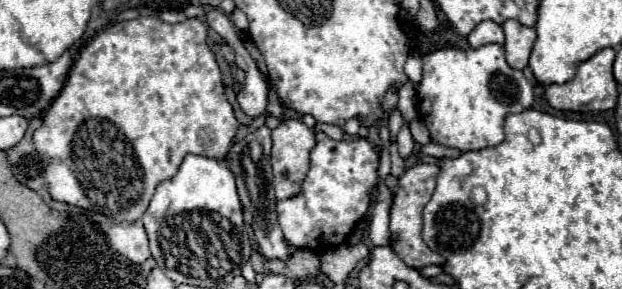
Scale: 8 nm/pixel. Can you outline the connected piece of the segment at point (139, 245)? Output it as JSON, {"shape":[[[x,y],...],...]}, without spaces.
{"shape":[[[142,222],[132,224],[116,224],[108,230],[108,238],[114,246],[114,250],[122,256],[126,256],[134,264],[142,264],[150,258],[148,248],[148,236],[142,226]]]}

